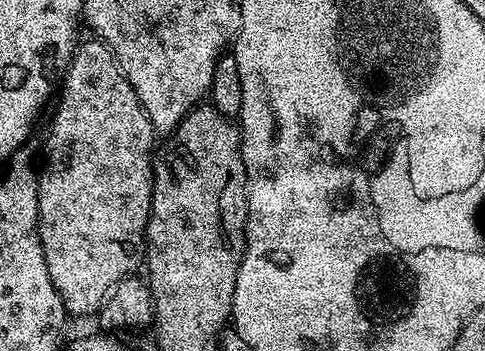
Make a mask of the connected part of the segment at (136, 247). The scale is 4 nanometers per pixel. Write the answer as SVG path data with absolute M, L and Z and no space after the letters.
M99 39L92 41L81 40L74 52L72 59L68 62L68 68L62 77L64 90L60 93L60 106L56 109L56 122L52 125L52 134L48 137L48 154L45 155L44 170L38 173L40 186L38 187L38 211L40 212L40 242L46 255L46 267L50 271L50 279L54 287L60 293L64 304L65 314L76 317L84 317L87 313L95 314L100 306L104 304L108 294L112 292L121 279L135 274L136 269L141 268L142 258L146 253L146 234L148 232L148 220L152 214L152 171L154 168L154 157L152 153L152 137L154 130L134 87L125 79L124 72L116 58L112 56L112 50Z

